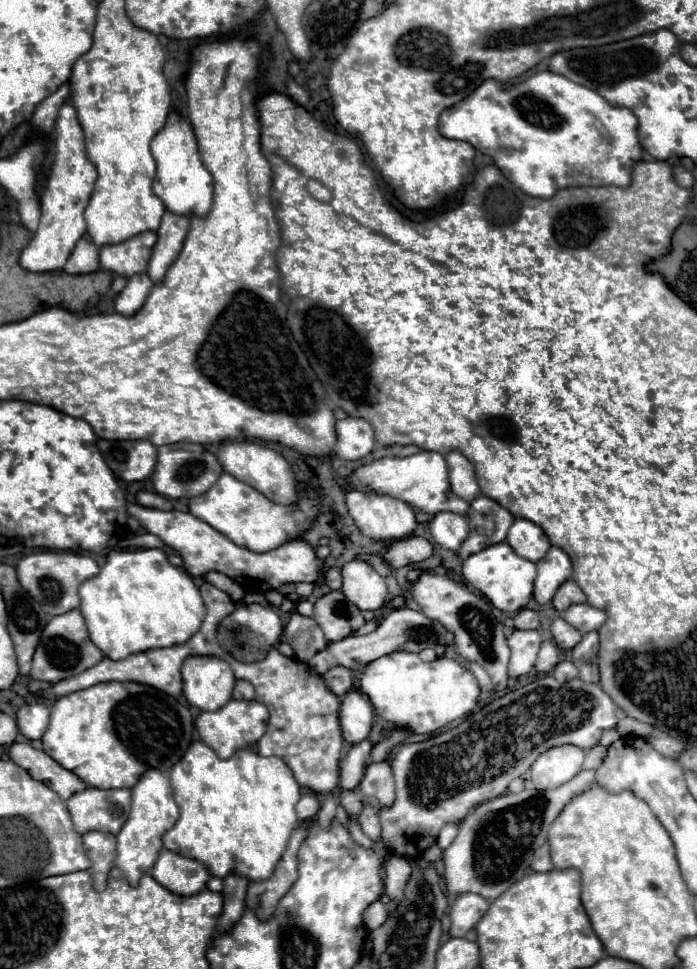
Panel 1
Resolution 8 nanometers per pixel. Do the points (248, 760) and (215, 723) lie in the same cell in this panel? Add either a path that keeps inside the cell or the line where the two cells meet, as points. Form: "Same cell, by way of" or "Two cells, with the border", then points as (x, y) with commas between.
Two cells, with the border (200, 740), (208, 745), (210, 749), (213, 749), (220, 759), (229, 759), (240, 749), (254, 748)

